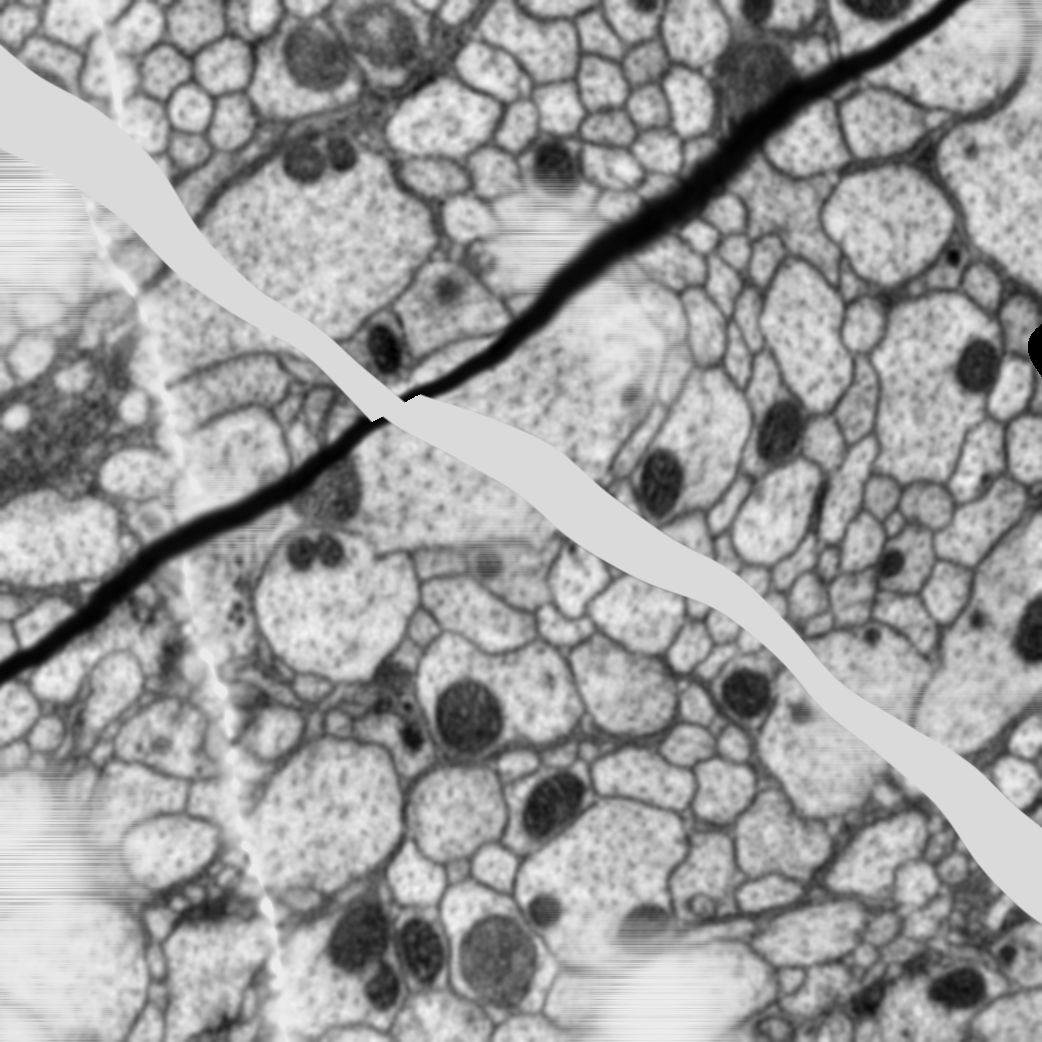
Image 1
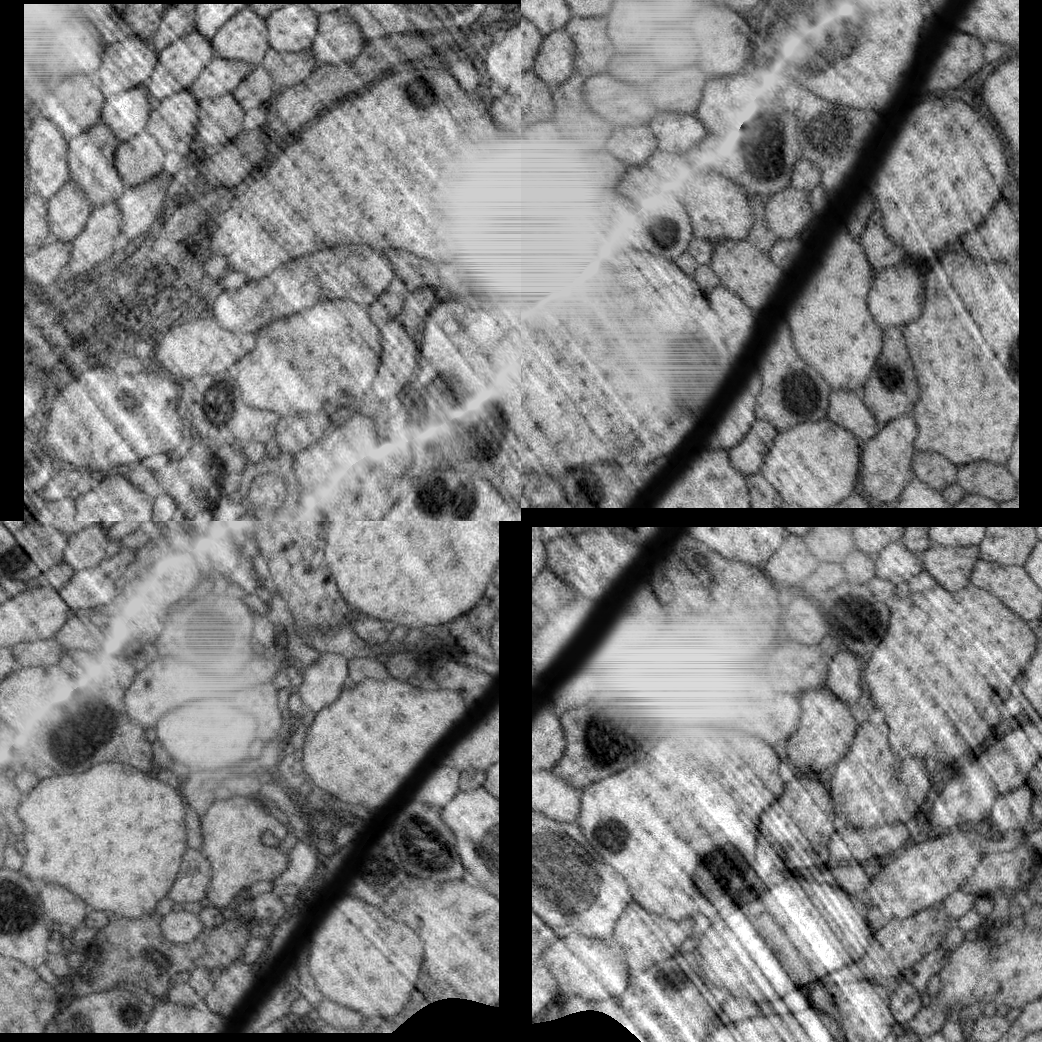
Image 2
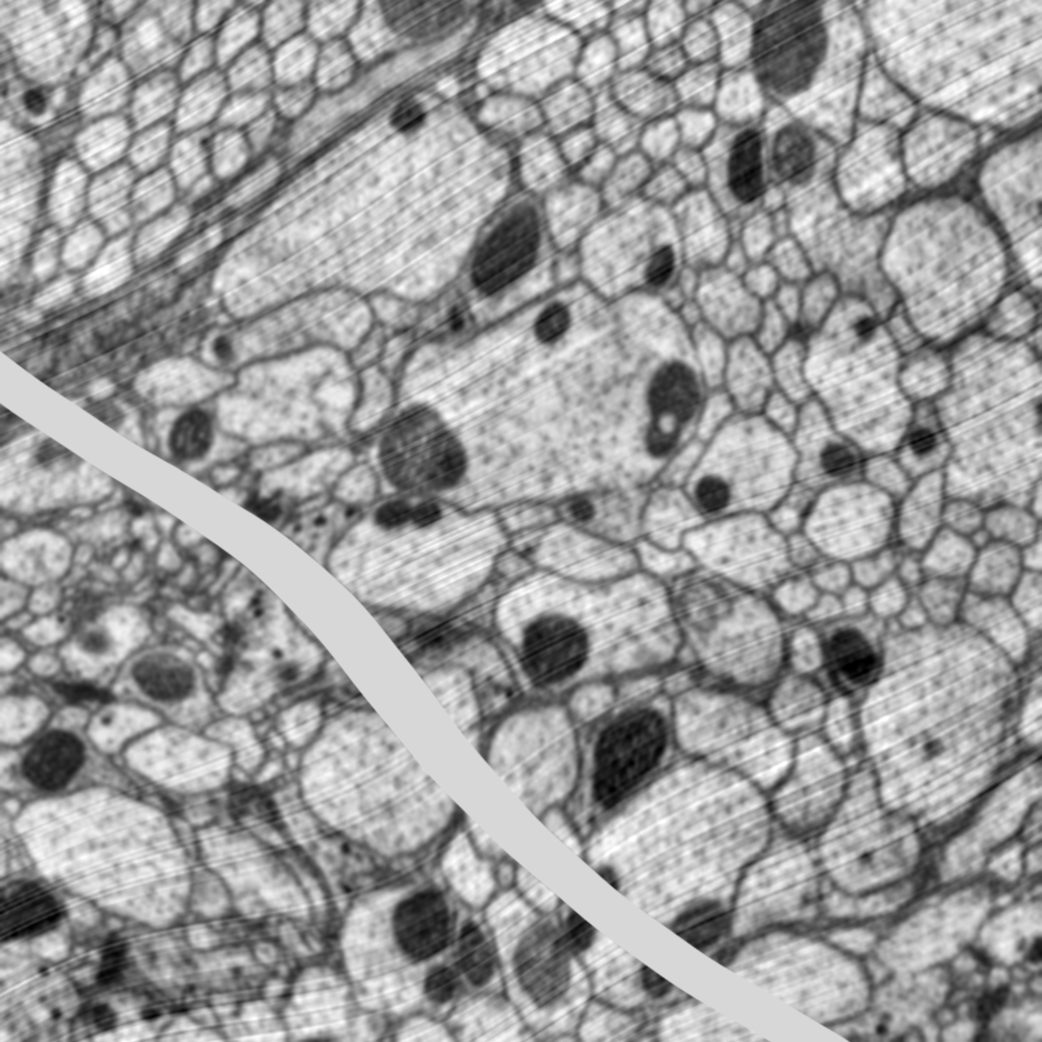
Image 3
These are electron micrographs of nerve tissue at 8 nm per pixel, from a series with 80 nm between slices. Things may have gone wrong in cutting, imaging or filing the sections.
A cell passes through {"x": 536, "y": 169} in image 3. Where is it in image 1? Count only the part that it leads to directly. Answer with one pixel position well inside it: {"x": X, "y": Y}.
{"x": 468, "y": 221}

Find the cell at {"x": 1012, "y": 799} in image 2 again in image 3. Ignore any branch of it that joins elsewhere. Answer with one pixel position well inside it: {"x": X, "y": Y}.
{"x": 1008, "y": 862}

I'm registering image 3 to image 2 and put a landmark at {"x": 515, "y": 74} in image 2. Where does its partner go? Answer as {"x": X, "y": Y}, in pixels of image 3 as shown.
{"x": 505, "y": 69}

